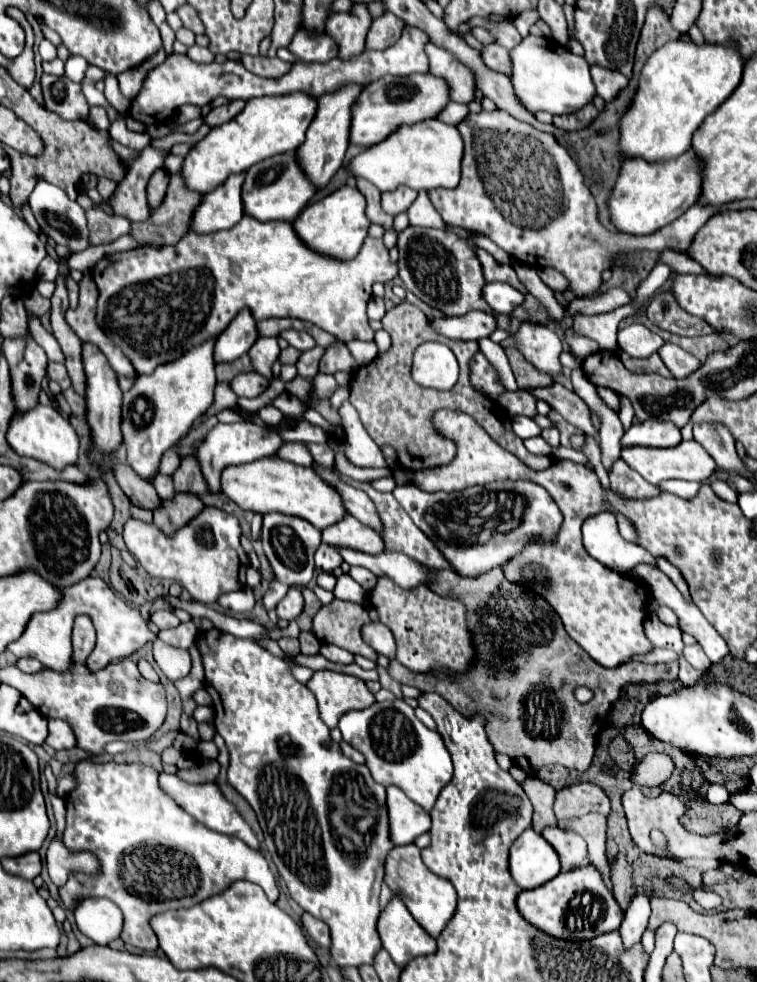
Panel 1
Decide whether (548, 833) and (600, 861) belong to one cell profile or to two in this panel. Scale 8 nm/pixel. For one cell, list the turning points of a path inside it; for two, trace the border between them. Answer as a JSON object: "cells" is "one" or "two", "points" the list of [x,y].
{"cells":"two","points":[[542,833],[544,828],[557,825],[580,833],[580,836],[587,842],[587,863]]}

